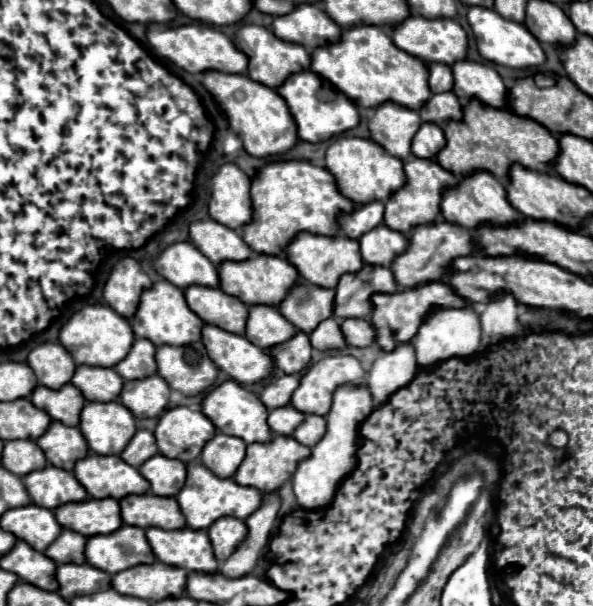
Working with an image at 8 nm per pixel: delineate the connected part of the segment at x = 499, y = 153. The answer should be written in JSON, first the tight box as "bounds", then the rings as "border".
{"bounds":[436,98,558,180],"border":[[[474,98],[462,108],[462,114],[462,120],[450,120],[444,124],[442,130],[446,146],[436,154],[436,162],[456,178],[464,178],[476,170],[486,170],[506,180],[514,162],[538,172],[550,170],[550,164],[558,154],[558,140],[538,122],[518,116],[506,108],[486,106]]]}

